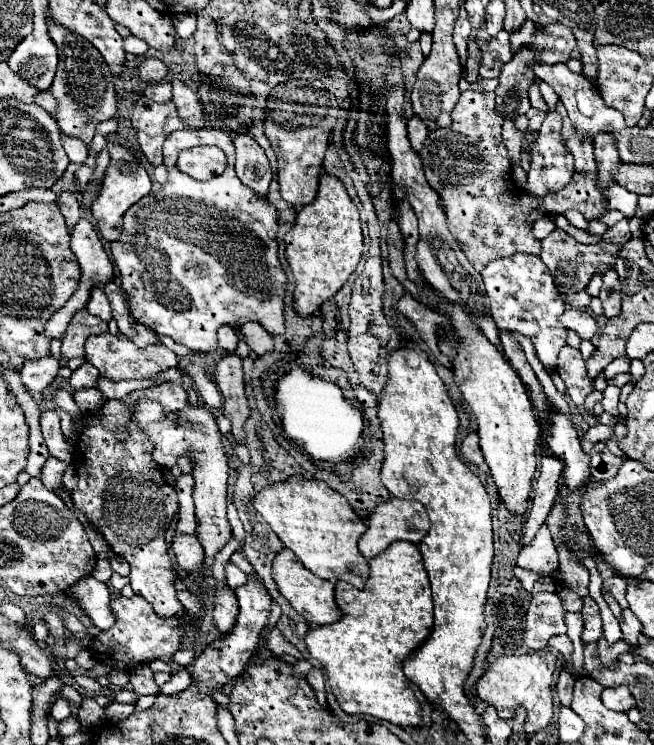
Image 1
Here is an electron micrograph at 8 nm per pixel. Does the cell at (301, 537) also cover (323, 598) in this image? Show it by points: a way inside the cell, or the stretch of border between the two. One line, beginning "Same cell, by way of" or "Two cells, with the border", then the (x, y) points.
Two cells, with the border (285, 547), (292, 550), (298, 557), (301, 565), (310, 570), (312, 574), (335, 583)

